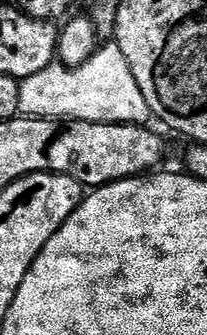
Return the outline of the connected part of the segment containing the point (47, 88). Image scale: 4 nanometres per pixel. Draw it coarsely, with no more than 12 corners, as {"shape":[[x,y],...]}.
{"shape":[[116,43],[21,78],[28,117],[146,125]]}

